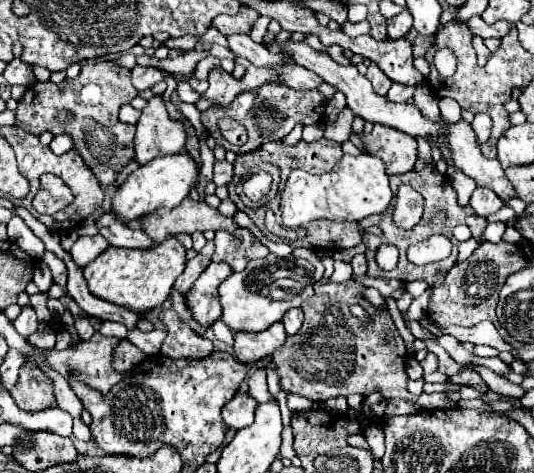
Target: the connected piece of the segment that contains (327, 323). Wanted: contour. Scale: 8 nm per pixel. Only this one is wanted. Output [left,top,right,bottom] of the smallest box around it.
[272,282,452,410]

